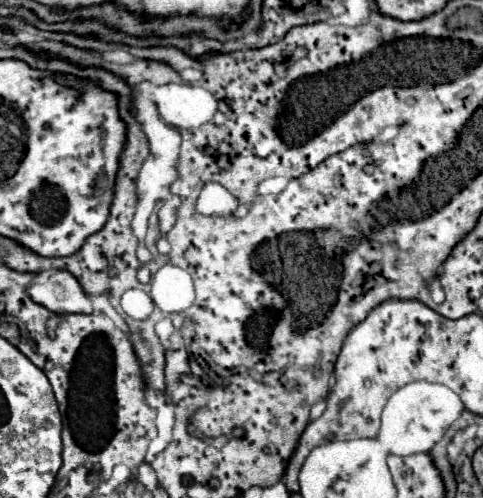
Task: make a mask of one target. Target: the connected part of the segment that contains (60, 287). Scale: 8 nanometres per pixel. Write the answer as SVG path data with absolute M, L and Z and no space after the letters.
M70 272L50 274L44 282L34 282L28 296L54 314L92 314L92 298L80 288Z

